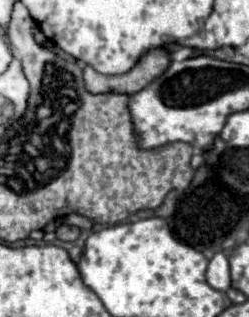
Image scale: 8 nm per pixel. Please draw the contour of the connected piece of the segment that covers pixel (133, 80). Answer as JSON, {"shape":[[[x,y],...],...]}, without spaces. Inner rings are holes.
{"shape":[[[151,49],[149,53],[145,53],[133,69],[129,69],[123,75],[103,75],[97,73],[93,67],[85,67],[83,69],[83,81],[85,81],[85,89],[89,93],[137,93],[141,91],[145,85],[149,85],[153,79],[157,79],[157,75],[161,75],[165,71],[165,67],[169,67],[169,53],[163,49]]]}

